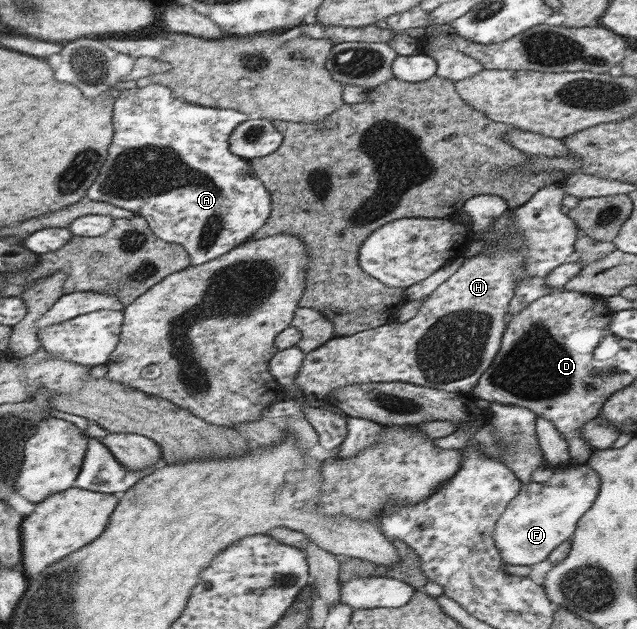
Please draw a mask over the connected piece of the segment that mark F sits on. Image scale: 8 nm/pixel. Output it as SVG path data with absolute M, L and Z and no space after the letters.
M568 462L566 471L562 471L561 467L559 470L554 469L554 473L548 481L542 483L530 482L530 484L522 483L517 498L507 505L505 511L498 518L496 526L494 526L494 543L496 543L496 547L498 547L498 551L500 551L505 563L508 565L531 566L547 559L548 555L558 545L572 539L578 520L594 504L598 490L600 490L600 477L588 463L574 465L574 470L572 470L572 464Z

